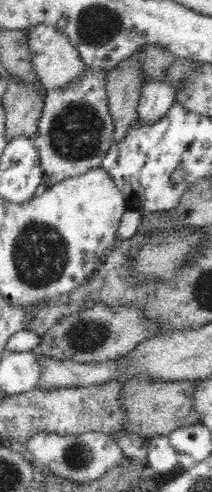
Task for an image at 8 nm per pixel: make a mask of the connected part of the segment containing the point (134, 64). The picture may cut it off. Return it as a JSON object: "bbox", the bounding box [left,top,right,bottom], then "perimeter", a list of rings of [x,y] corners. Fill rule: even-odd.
{"bbox":[107,47,145,146],"perimeter":[[[140,47],[107,72],[108,107],[115,124],[112,146],[124,142],[138,120],[136,108],[145,82],[140,67],[143,59]]]}

